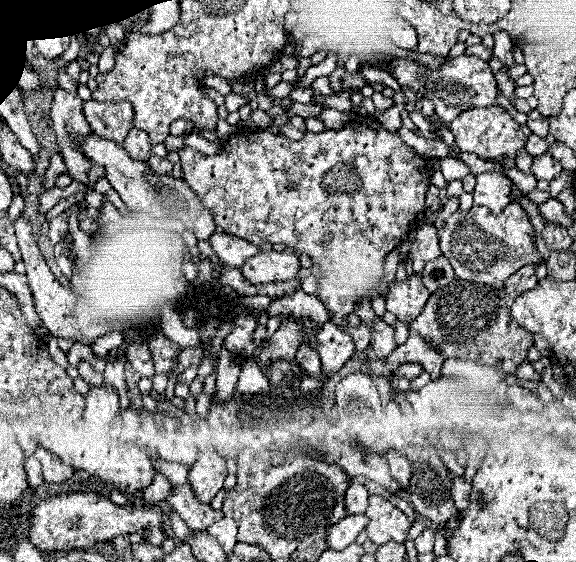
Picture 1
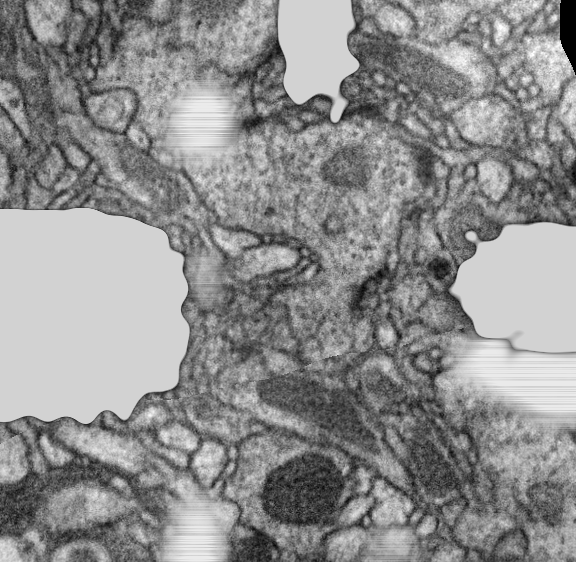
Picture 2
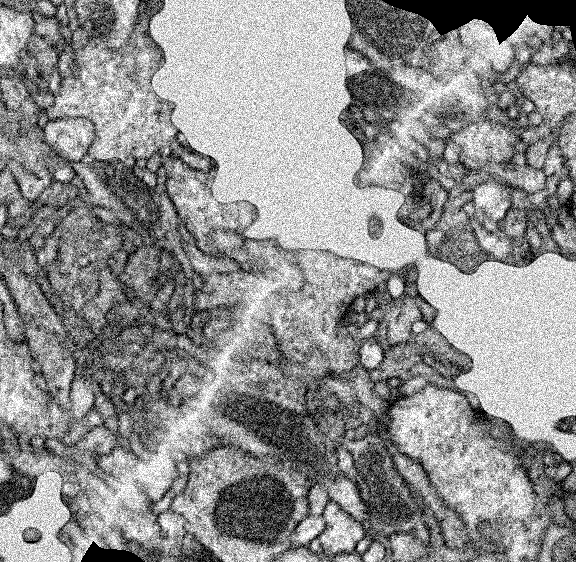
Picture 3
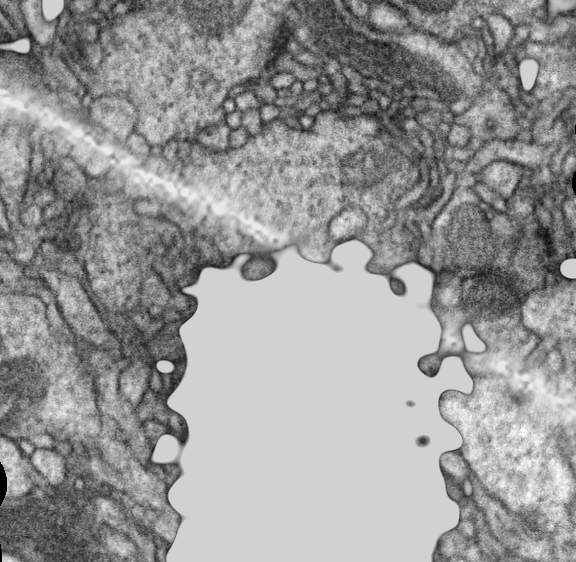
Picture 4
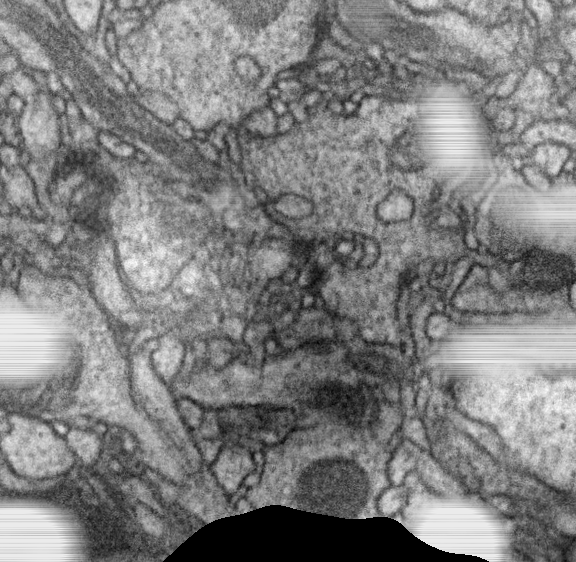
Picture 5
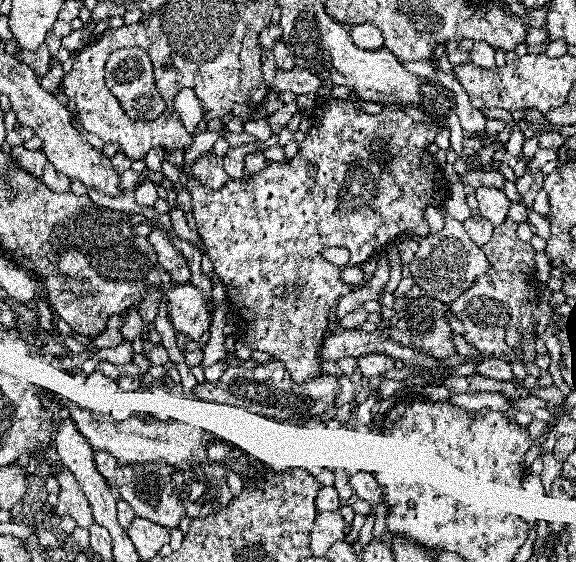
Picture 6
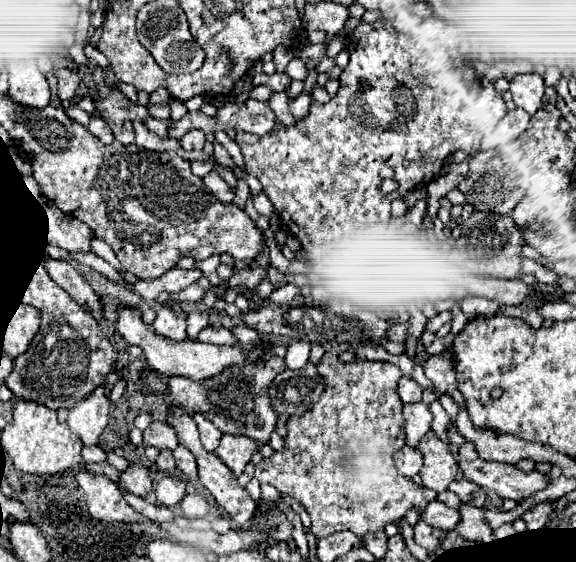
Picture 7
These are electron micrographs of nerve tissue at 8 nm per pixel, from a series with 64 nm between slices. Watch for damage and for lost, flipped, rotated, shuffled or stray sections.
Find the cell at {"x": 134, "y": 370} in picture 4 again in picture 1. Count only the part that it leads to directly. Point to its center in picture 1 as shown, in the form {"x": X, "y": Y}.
{"x": 103, "y": 403}

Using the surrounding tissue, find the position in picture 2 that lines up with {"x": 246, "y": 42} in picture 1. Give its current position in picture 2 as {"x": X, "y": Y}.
{"x": 246, "y": 33}

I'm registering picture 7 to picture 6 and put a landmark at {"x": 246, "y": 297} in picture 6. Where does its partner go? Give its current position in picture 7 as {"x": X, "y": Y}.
{"x": 305, "y": 224}

